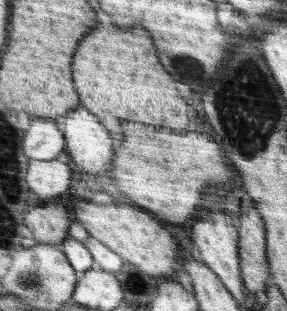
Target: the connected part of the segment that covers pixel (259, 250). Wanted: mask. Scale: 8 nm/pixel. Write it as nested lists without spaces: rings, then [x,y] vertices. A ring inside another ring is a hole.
[[[246,213],[240,217],[240,264],[245,287],[251,293],[264,291],[268,281],[267,232],[261,215]]]

